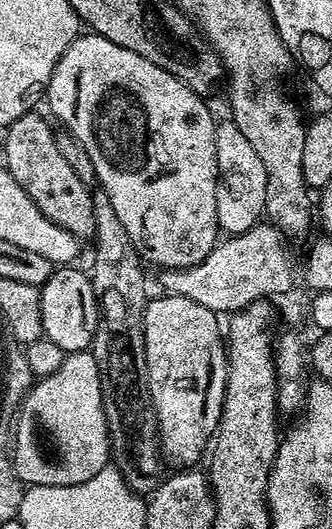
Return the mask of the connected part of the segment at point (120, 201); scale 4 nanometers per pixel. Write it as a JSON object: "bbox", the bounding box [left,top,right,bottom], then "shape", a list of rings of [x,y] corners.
{"bbox":[45,33,221,271],"shape":[[[83,33],[71,42],[69,49],[65,49],[65,53],[57,61],[53,69],[53,77],[47,86],[45,103],[51,106],[52,113],[63,122],[62,130],[69,133],[88,153],[96,169],[98,186],[103,187],[105,193],[109,193],[109,201],[113,201],[113,209],[117,212],[117,218],[121,220],[121,225],[125,225],[125,233],[129,233],[129,241],[133,241],[139,258],[144,264],[151,266],[152,263],[155,269],[176,271],[205,261],[205,257],[214,249],[221,232],[217,221],[217,177],[219,176],[217,153],[215,152],[217,119],[211,116],[210,109],[203,104],[206,102],[200,96],[190,91],[180,79],[173,77],[173,73],[165,73],[165,69],[153,65],[153,61],[145,61],[145,57],[121,45],[113,45],[113,41],[105,37],[94,33]]]}

